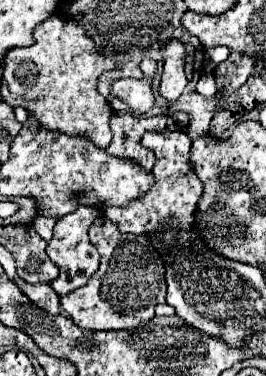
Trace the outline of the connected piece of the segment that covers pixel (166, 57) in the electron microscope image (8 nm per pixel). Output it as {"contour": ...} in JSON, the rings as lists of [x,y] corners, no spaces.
{"contour":[[[165,40],[161,48],[163,60],[163,74],[159,82],[159,94],[167,100],[177,100],[187,84],[183,66],[185,66],[185,46],[177,40]]]}

